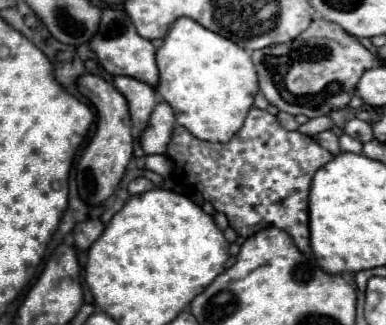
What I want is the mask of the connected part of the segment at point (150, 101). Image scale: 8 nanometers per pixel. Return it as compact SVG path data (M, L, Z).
M116 76L114 86L118 92L128 100L130 106L130 116L132 116L132 126L138 132L144 132L148 126L148 118L156 106L156 92L152 86L128 78L128 76Z

